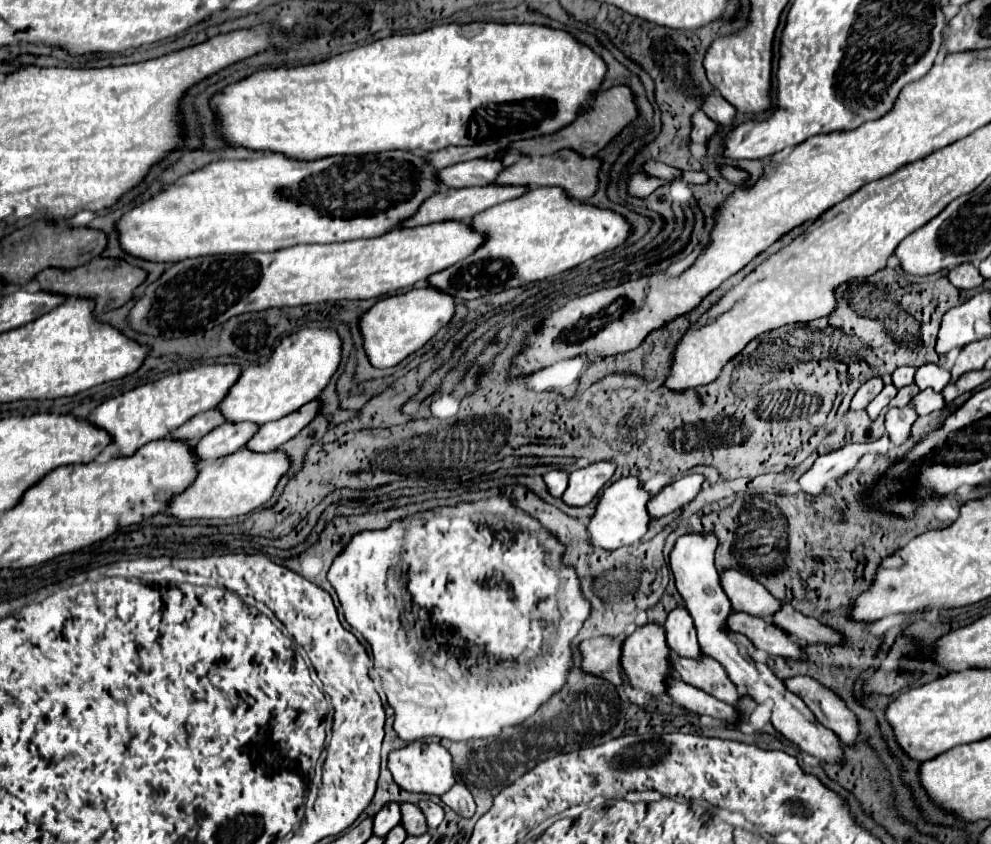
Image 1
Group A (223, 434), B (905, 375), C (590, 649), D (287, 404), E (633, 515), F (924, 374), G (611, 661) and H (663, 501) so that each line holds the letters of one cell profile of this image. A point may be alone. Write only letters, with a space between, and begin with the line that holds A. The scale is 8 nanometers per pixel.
A
B
C G
D
E
F
H

